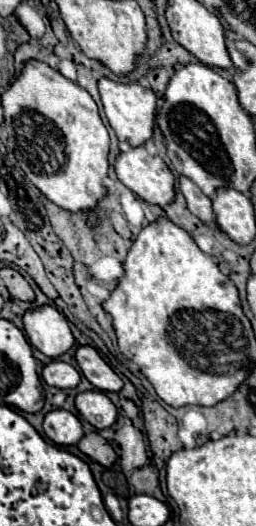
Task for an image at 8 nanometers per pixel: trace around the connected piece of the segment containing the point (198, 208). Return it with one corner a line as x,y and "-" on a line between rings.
179,177
179,189
187,201
187,207
189,211
203,219
203,223
213,223
215,221
215,215
213,215
213,209
211,209
211,199
207,195
203,195
203,191
187,177

